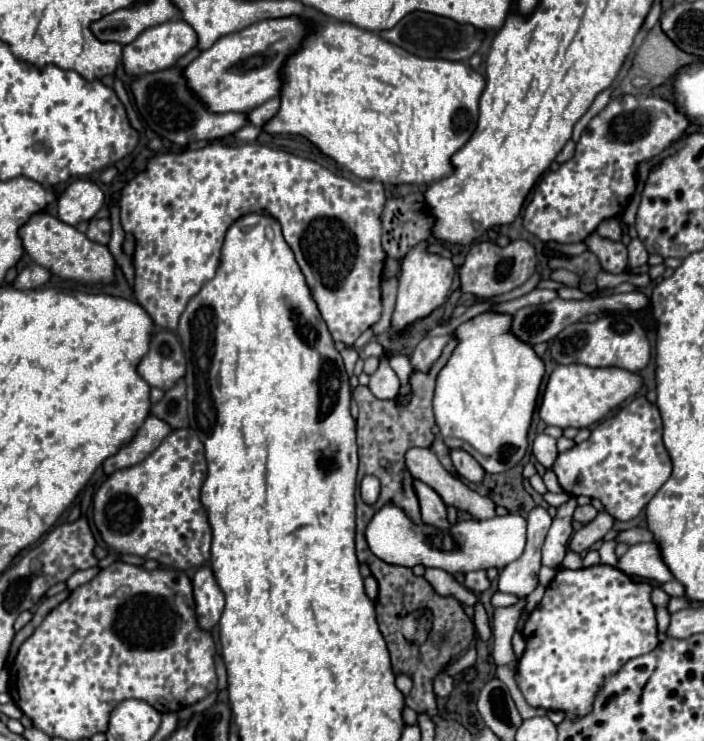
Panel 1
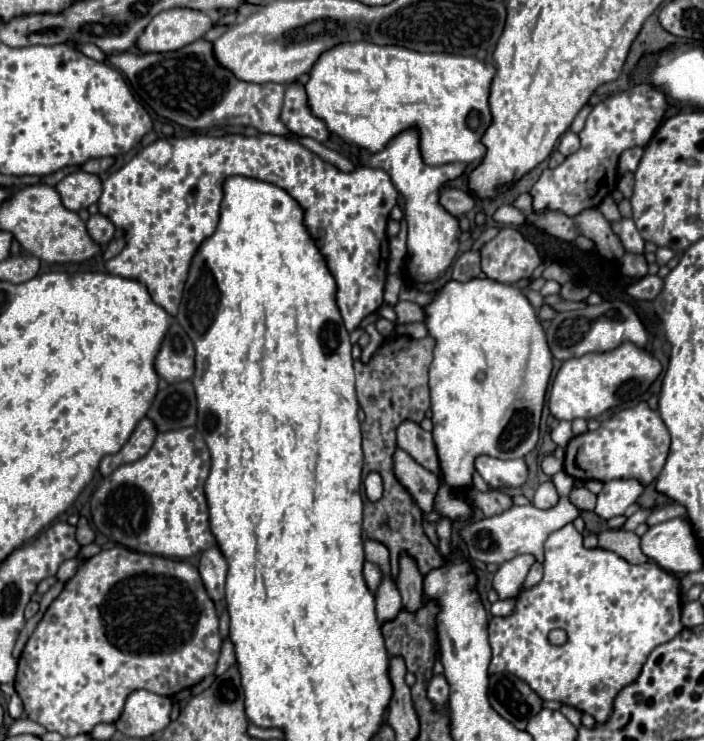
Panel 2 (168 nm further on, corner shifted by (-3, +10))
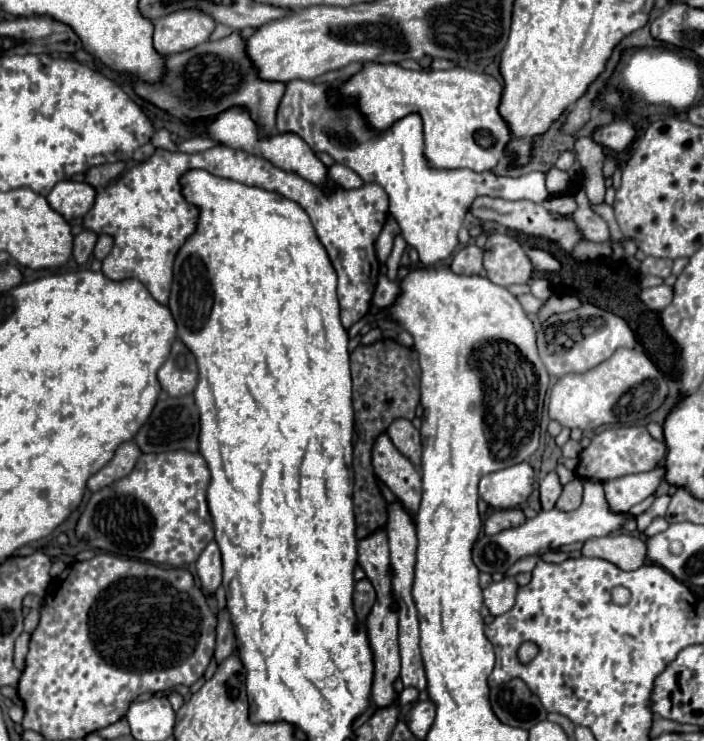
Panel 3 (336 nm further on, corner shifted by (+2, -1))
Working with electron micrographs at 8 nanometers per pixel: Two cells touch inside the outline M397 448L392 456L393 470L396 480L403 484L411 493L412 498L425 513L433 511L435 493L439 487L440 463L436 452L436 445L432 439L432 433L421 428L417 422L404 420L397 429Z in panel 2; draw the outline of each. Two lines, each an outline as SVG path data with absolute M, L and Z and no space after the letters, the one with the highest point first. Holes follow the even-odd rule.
M404 420L397 429L397 447L416 460L417 464L424 466L429 472L440 475L439 456L432 433L421 428L417 422Z
M397 447L392 456L393 470L396 480L411 493L412 498L425 513L433 511L435 493L439 487L439 475L429 472L424 466L417 464L408 452Z

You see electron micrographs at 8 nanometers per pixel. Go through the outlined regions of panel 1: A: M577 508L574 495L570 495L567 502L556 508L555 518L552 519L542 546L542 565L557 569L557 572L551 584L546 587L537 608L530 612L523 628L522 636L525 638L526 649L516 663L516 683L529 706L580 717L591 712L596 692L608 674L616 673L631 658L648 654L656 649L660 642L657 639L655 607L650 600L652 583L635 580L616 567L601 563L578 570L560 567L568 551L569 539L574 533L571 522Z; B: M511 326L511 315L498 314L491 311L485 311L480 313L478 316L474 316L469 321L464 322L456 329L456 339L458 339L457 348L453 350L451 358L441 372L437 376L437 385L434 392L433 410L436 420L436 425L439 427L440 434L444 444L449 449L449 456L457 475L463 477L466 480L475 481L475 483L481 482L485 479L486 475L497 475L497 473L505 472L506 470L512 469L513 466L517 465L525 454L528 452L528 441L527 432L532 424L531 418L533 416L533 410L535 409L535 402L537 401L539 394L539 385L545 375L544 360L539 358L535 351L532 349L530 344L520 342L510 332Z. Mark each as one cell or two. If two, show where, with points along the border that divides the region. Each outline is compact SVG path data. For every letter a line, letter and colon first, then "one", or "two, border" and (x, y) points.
A: one
B: two, border (449, 450), (452, 447), (461, 447), (487, 474)

